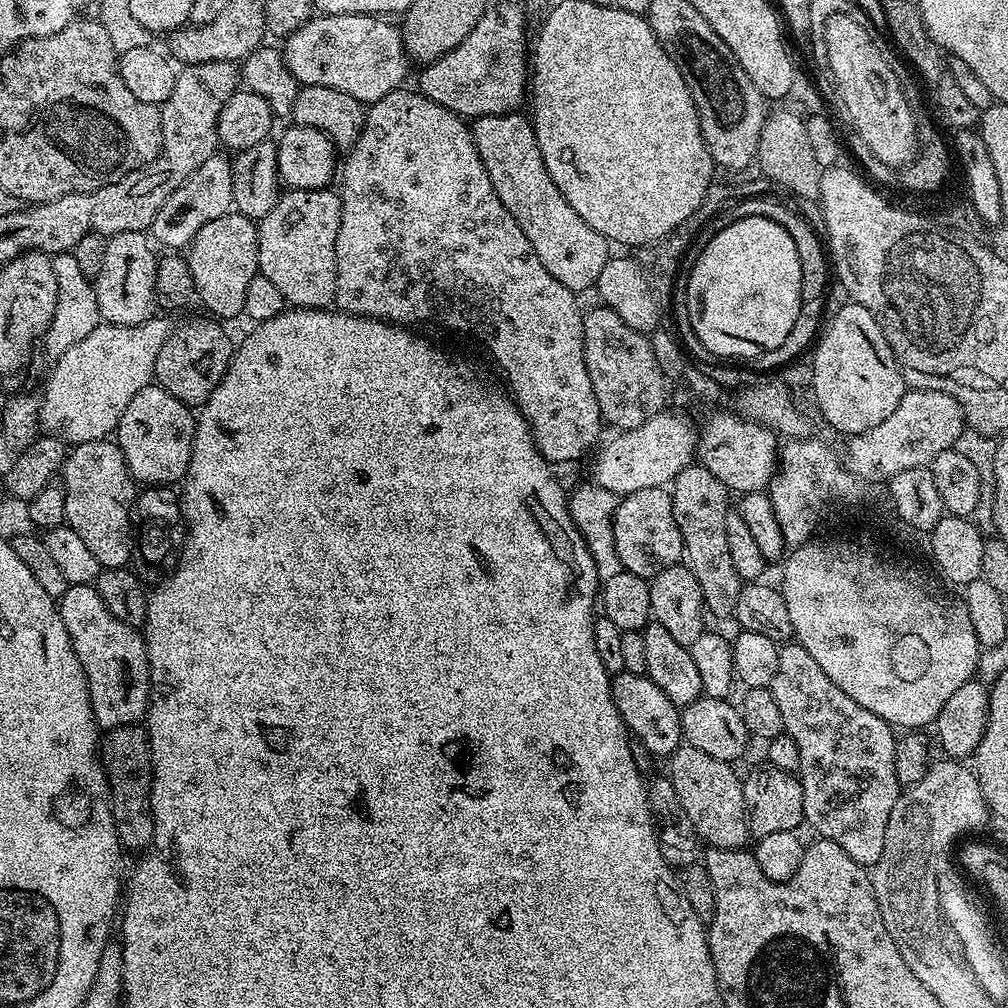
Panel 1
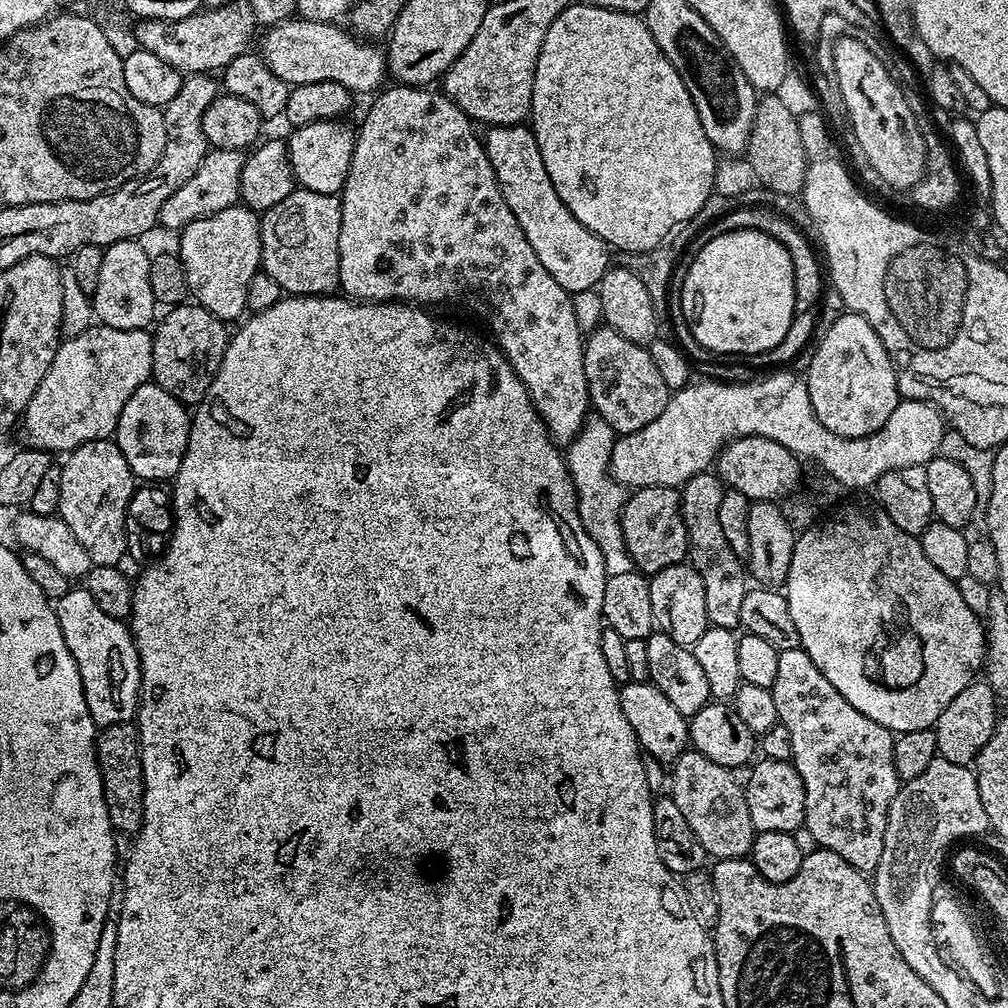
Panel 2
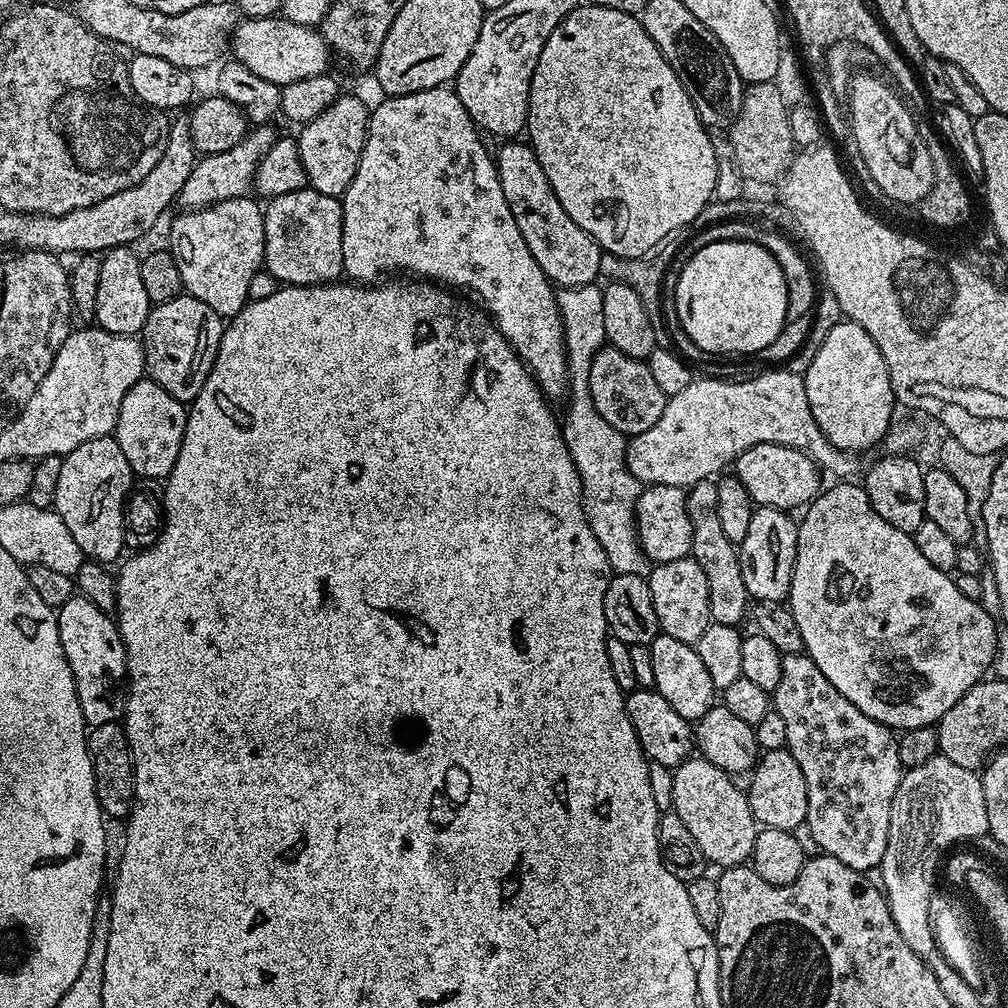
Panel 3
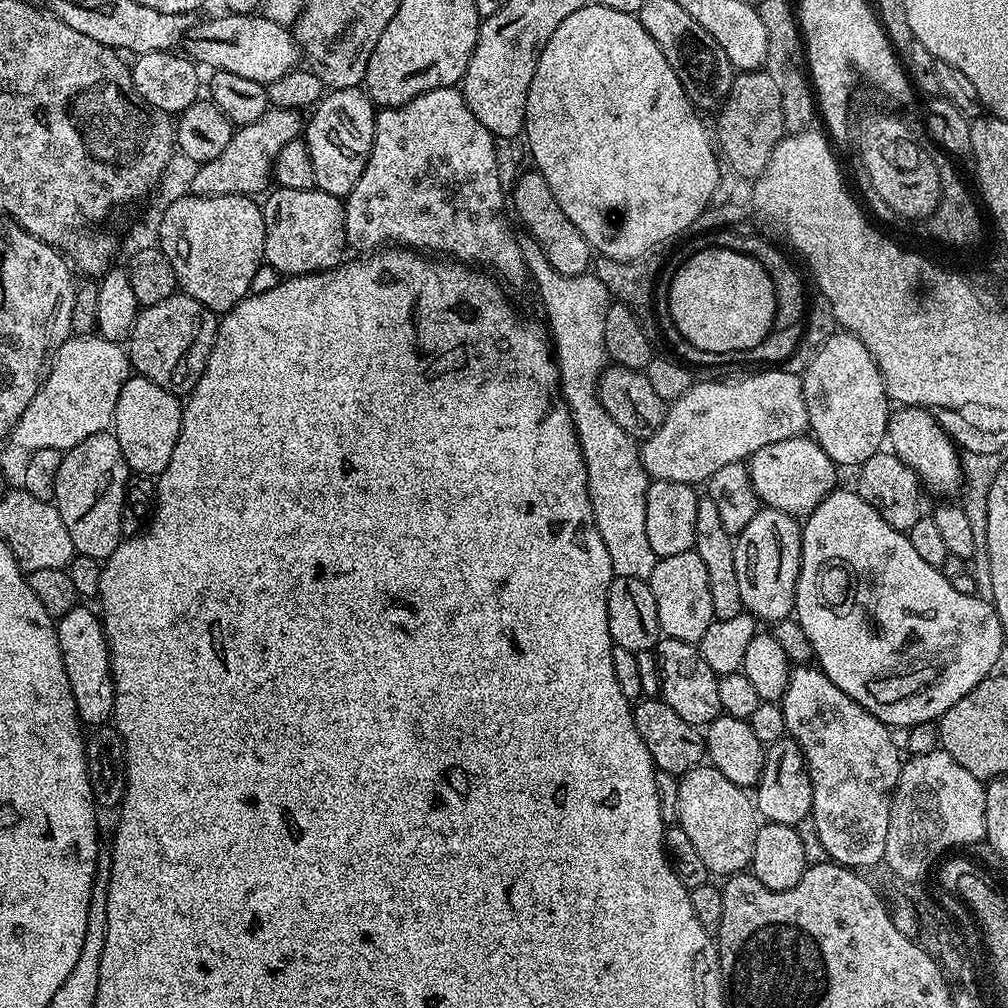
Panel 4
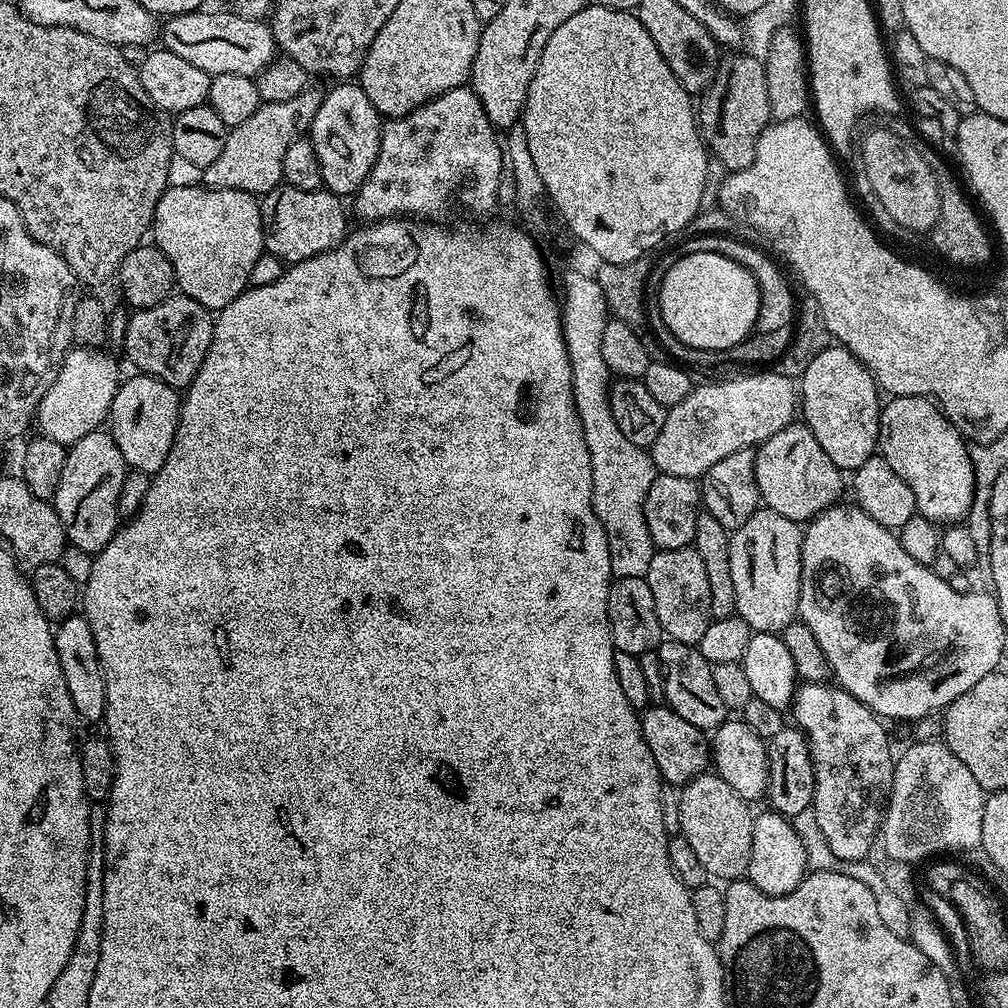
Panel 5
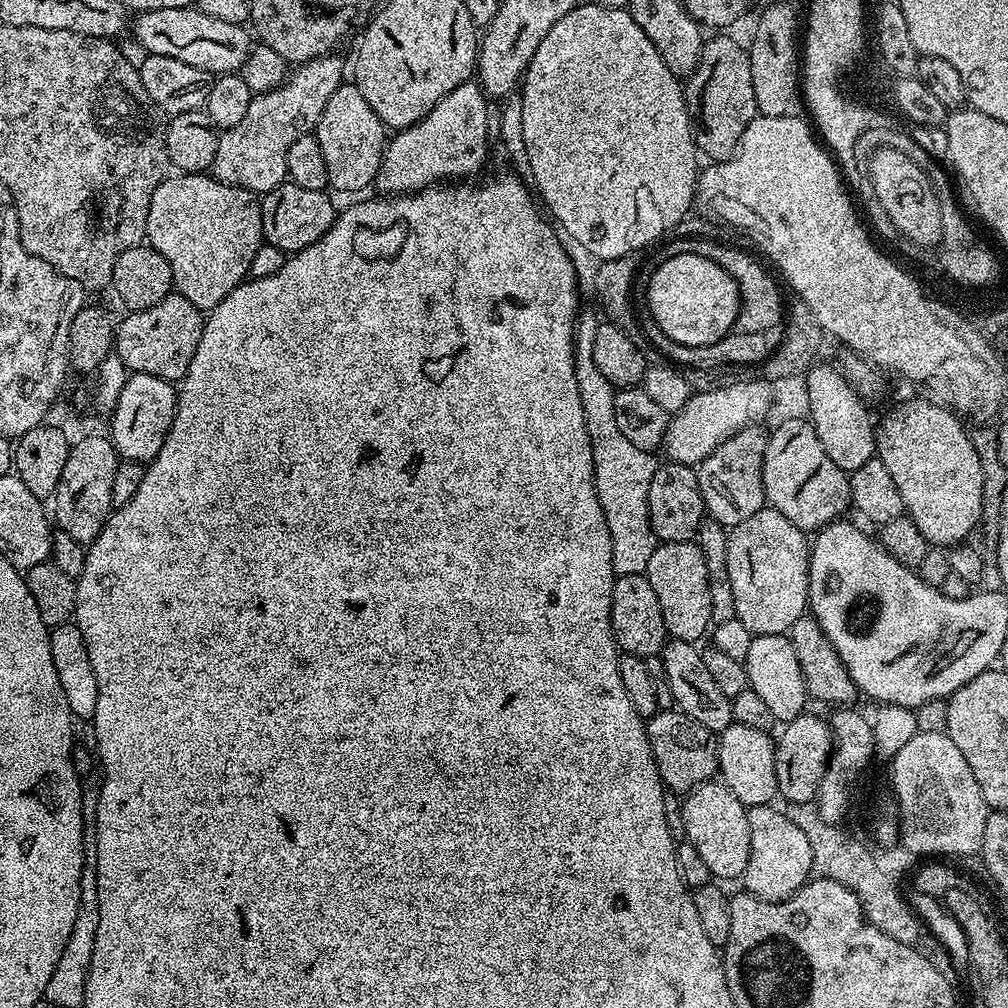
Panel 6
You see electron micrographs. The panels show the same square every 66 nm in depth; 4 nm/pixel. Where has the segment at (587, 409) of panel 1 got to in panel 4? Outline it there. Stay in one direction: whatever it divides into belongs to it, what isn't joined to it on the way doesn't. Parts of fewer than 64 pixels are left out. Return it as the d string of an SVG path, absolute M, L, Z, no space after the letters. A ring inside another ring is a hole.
M456 86L418 94L418 98L397 108L380 108L376 113L374 146L366 170L362 170L362 178L354 182L354 190L350 190L344 200L348 248L368 254L385 246L403 246L424 254L443 254L469 266L483 266L505 285L527 281L530 273L522 258L521 241L516 240L504 217L506 184L504 188L500 181L496 144L490 130L470 114L464 93Z

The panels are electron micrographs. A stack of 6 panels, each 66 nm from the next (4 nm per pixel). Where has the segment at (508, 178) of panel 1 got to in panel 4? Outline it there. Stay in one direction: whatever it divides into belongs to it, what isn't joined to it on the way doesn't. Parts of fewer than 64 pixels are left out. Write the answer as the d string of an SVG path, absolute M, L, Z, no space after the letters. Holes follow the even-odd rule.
M529 170L521 174L520 181L513 188L511 185L510 204L511 207L512 204L516 207L521 222L528 227L528 232L532 235L529 237L539 244L550 266L554 266L560 276L583 276L589 271L594 260L594 249L586 242L578 226L574 226L574 222L570 222L566 214L562 214L562 206L554 202L554 194L540 172Z

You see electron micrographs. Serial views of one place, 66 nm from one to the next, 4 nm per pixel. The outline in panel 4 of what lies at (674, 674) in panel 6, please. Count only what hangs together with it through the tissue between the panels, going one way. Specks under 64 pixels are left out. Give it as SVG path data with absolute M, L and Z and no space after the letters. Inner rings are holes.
M664 638L656 645L654 655L656 665L660 667L660 696L678 718L686 718L686 722L697 726L707 726L722 715L724 707L718 698L720 676L710 670L697 645Z

